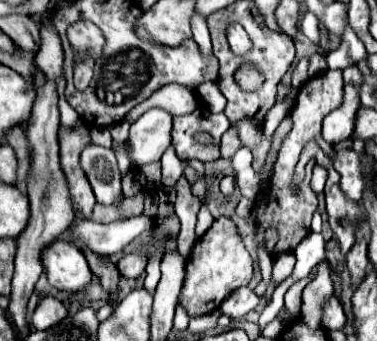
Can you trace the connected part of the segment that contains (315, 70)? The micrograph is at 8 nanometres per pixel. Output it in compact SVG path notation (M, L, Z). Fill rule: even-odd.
M314 54L310 58L310 64L308 68L308 75L310 78L325 72L328 69L324 56L320 54Z

